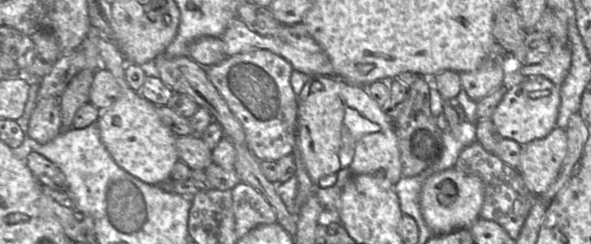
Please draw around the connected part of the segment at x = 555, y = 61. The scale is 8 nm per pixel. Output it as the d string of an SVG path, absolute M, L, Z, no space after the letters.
M552 39L549 55L535 65L517 67L518 78L544 77L560 87L566 78L571 64L571 50L568 40Z

